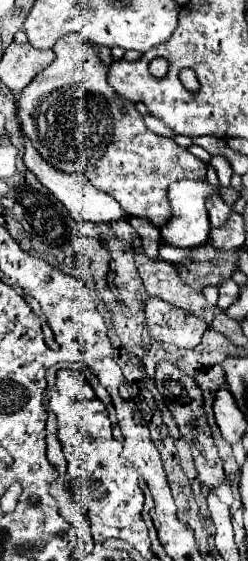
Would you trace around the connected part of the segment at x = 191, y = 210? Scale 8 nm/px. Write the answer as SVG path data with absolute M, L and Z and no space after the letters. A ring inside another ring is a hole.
M180 180L180 182L172 182L168 186L168 202L172 208L172 218L162 226L162 238L168 244L178 246L178 248L194 248L208 240L212 226L210 226L208 212L206 212L206 198L210 194L218 194L218 190L214 186L210 186L208 182Z

